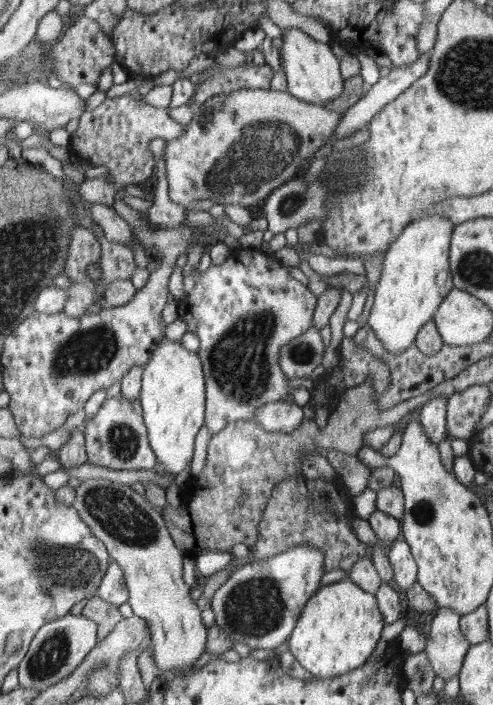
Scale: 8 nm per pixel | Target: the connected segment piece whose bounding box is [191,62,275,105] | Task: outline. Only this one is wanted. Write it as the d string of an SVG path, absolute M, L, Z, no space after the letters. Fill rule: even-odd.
M241 64L236 68L226 69L213 74L195 88L191 103L204 105L218 94L232 94L243 89L270 89L275 71L268 64Z

